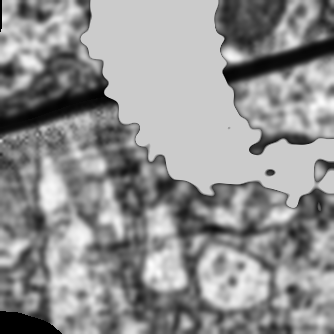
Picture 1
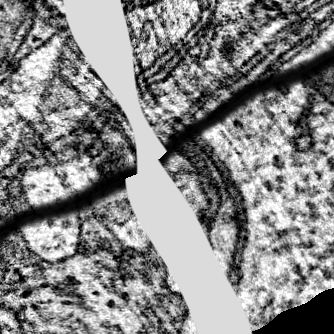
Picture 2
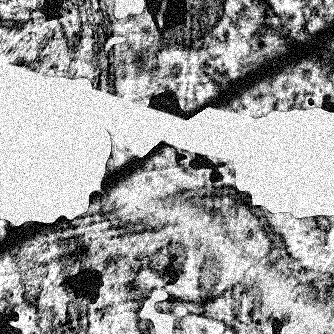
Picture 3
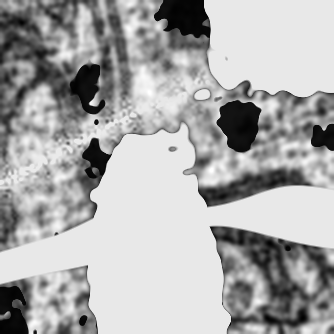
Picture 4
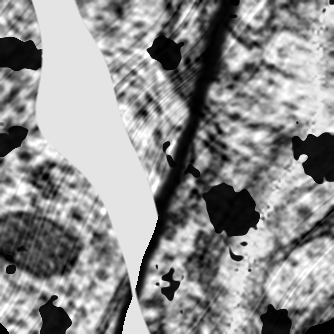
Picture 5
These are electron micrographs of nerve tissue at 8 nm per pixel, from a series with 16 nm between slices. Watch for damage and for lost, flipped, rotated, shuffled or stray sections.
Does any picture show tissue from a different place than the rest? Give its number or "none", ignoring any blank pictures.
none

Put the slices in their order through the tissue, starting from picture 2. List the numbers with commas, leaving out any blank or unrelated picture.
2, 1, 3, 5, 4

